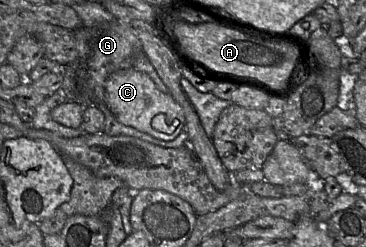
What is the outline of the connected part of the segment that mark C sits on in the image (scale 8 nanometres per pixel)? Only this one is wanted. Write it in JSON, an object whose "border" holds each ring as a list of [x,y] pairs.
{"border":[[[133,67],[116,71],[107,79],[103,103],[123,125],[133,127],[156,139],[172,141],[186,131],[181,106],[169,93],[160,91],[152,79]]]}

